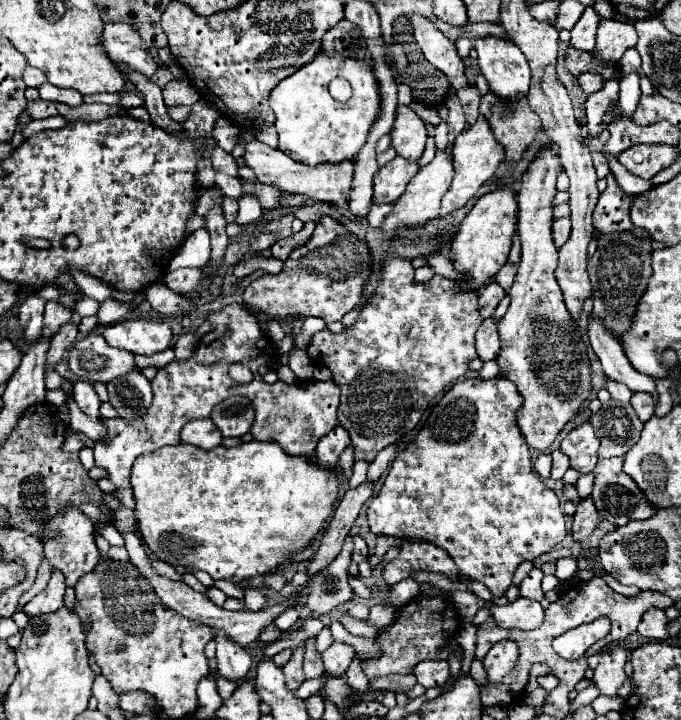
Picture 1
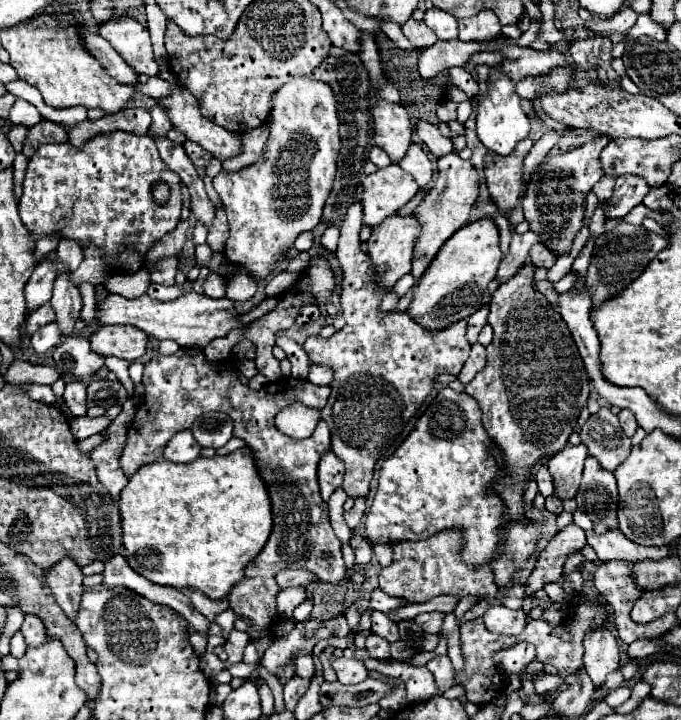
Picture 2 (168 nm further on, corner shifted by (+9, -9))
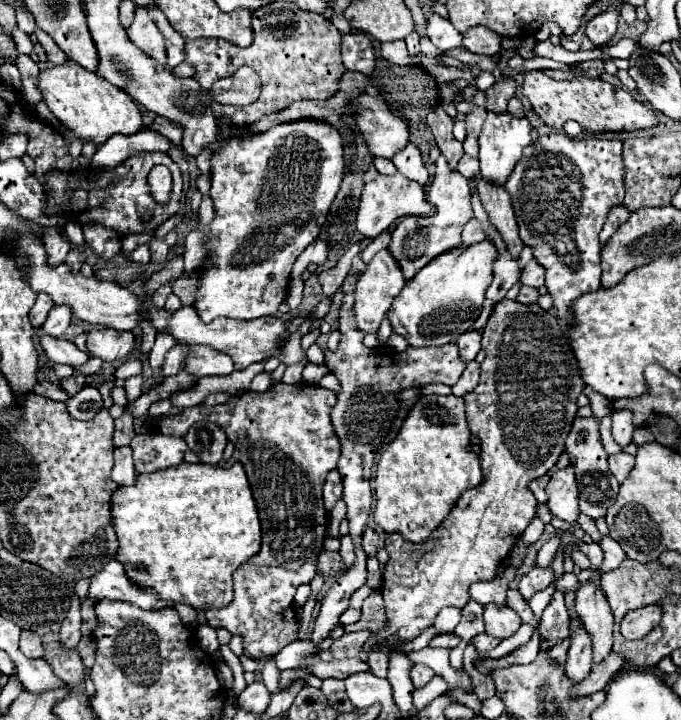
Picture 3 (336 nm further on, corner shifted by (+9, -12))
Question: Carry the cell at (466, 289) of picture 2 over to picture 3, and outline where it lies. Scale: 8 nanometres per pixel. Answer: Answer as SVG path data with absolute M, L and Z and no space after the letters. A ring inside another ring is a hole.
M482 240L468 248L452 248L426 264L414 280L406 282L406 288L394 298L390 322L392 330L408 340L410 346L444 346L456 342L458 336L470 330L482 312L484 292L492 282L492 266L498 258L496 246L490 240Z

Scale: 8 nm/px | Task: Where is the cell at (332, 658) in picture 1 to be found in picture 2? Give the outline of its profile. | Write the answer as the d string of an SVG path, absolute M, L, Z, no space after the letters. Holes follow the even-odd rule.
M332 657L330 665L336 669L336 675L338 675L338 681L344 683L344 685L356 685L356 683L362 683L366 677L368 677L368 669L362 661L358 659L336 659Z

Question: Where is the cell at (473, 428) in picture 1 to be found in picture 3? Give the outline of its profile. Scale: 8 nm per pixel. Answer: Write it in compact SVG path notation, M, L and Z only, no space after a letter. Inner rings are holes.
M450 394L450 396L422 396L410 410L408 418L404 420L396 440L386 448L378 462L376 470L376 510L374 522L382 528L384 534L400 534L402 538L422 544L426 538L442 524L448 512L454 508L456 500L462 496L464 490L478 486L482 480L482 468L478 452L470 446L470 428L464 416L464 400Z

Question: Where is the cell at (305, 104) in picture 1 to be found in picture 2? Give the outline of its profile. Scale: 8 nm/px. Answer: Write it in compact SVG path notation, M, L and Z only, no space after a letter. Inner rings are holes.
M310 77L286 83L274 95L274 109L268 117L270 137L260 159L236 173L220 171L214 177L214 189L222 199L230 223L230 237L224 247L226 261L246 271L256 283L274 273L278 263L288 257L288 251L294 245L296 237L304 231L312 231L322 219L322 209L336 177L336 159L340 151L340 121L336 109L338 101L334 99L334 93L326 83Z

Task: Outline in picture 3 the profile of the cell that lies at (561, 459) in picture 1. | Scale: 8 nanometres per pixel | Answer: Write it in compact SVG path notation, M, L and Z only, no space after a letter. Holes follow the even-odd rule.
M540 476L538 480L530 482L530 490L534 492L538 502L546 502L546 484L548 484L548 476Z

